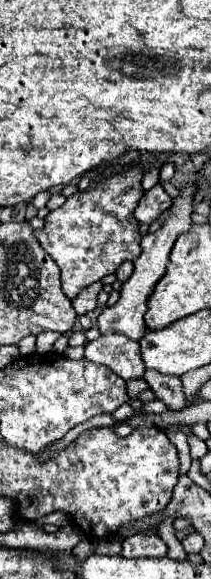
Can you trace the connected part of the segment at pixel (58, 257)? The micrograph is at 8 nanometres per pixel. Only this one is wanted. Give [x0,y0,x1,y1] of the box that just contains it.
[34,168,142,300]

